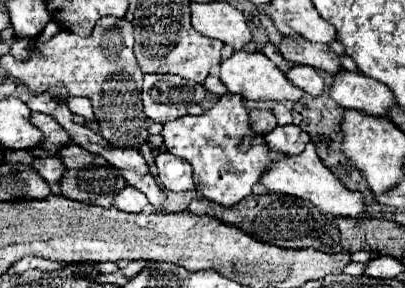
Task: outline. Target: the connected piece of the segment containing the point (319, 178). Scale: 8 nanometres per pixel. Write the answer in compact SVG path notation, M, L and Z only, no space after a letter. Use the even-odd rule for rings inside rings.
M307 144L303 154L285 156L283 160L277 160L275 164L267 166L263 170L261 184L269 192L283 192L283 194L291 194L291 196L309 200L321 212L329 212L329 214L335 214L335 216L357 218L363 212L363 206L365 206L365 202L361 198L361 192L353 192L353 190L343 188L341 182L331 174L331 170L319 160L319 156L315 152L315 144Z

